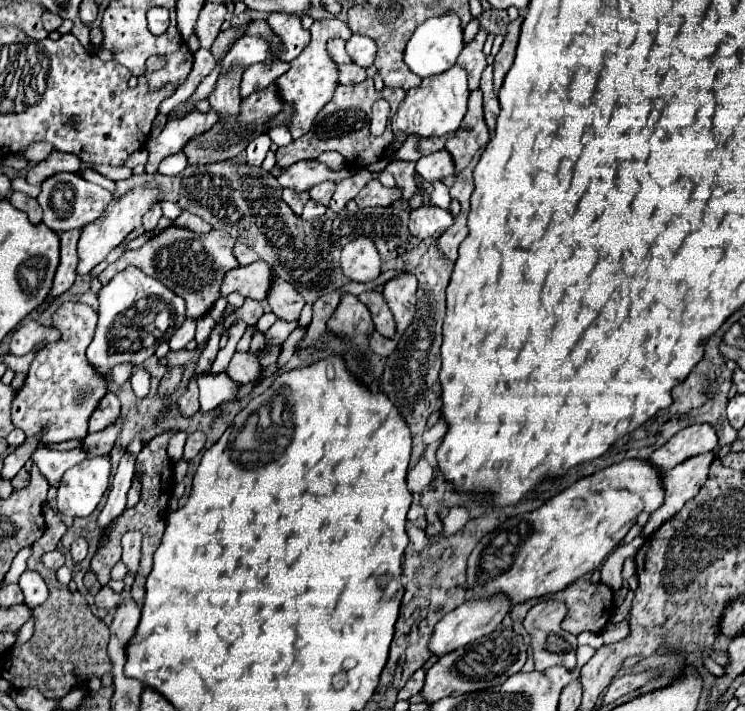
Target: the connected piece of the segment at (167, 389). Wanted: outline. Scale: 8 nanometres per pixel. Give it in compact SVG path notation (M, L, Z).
M173 367L165 373L165 377L161 379L159 387L157 387L157 395L159 397L169 397L177 391L179 387L179 381L181 381L181 375L183 375L183 369L181 367Z

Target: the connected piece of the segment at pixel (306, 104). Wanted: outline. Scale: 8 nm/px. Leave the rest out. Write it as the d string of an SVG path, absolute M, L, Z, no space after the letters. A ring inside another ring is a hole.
M331 17L331 19L321 19L321 21L315 21L313 27L311 27L311 43L305 47L305 51L291 61L291 67L287 73L283 73L279 79L277 79L277 87L279 87L279 93L283 97L283 101L291 101L295 105L295 115L291 119L291 125L289 125L289 131L293 135L293 139L305 135L311 125L313 125L313 119L317 117L317 113L325 107L325 103L329 103L329 99L333 99L333 91L337 89L337 63L333 61L333 57L329 55L327 51L327 41L329 39L349 39L353 33L349 31L349 25L337 17Z

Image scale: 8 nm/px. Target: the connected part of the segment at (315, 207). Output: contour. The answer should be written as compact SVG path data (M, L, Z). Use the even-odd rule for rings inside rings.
M309 201L309 203L305 205L305 209L303 209L303 215L301 215L301 217L303 217L305 221L311 221L311 219L317 219L317 217L321 217L325 211L327 211L327 209L325 209L323 205Z

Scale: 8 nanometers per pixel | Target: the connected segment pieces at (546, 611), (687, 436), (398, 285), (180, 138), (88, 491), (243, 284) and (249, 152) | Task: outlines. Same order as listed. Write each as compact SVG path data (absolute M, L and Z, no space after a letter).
M549 599L549 601L539 601L533 605L523 621L527 633L531 635L531 647L533 647L533 659L535 659L535 669L545 671L555 665L563 665L567 669L575 667L575 649L577 649L577 637L561 629L561 621L565 617L567 609L561 601Z
M693 423L673 435L663 447L659 447L651 457L651 465L657 467L661 473L673 469L675 465L689 459L689 455L699 455L713 451L719 445L719 437L709 423Z
M401 271L397 277L385 283L383 295L387 299L391 313L395 315L397 333L403 333L415 317L415 291L417 291L417 277L409 271Z
M211 109L209 113L193 111L177 121L169 121L167 127L161 131L161 135L151 137L149 143L145 143L145 149L149 151L149 161L145 171L155 171L163 157L179 153L189 139L195 139L197 135L203 135L217 123L217 115Z
M91 457L71 467L59 483L57 509L71 517L91 515L107 491L109 473L109 457Z
M257 261L245 267L235 267L233 271L225 273L225 279L221 283L221 297L227 297L229 293L237 291L243 297L253 299L265 299L271 285L271 267L269 263Z
M262 134L253 139L245 150L247 163L249 165L261 166L271 144L272 141L268 134Z

